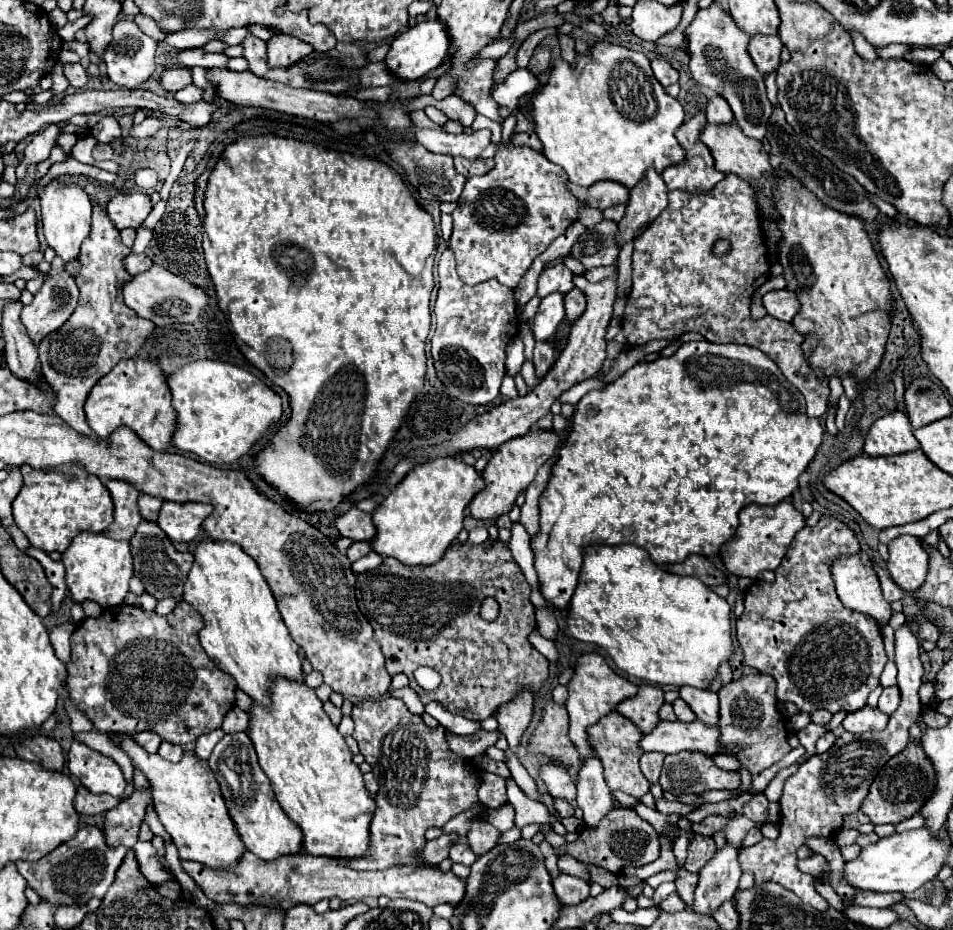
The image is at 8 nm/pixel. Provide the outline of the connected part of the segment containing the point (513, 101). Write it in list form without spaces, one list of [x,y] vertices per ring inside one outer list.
[[[529,69],[513,71],[505,83],[493,89],[493,99],[499,105],[499,117],[507,119],[513,111],[519,109],[519,99],[531,95],[539,87],[537,77]]]

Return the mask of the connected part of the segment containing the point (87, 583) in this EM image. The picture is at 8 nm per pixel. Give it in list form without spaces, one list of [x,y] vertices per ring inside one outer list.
[[[83,531],[63,553],[61,563],[65,565],[65,583],[73,603],[83,605],[85,601],[95,601],[101,607],[115,607],[123,603],[129,591],[129,579],[133,577],[133,559],[127,541],[115,541],[103,533]]]

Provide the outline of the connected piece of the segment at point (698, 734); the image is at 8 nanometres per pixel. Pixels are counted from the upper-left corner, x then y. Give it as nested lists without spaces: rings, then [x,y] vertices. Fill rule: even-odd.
[[[695,719],[691,723],[683,721],[659,721],[659,725],[641,739],[643,751],[661,751],[661,753],[681,753],[681,751],[701,751],[707,755],[727,753],[733,755],[739,749],[727,749],[721,743],[719,727],[703,725],[703,721]]]

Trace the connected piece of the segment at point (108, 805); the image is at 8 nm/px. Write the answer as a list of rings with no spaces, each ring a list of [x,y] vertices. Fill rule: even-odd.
[[[81,785],[77,787],[77,795],[73,799],[75,811],[79,815],[99,815],[99,813],[107,813],[117,803],[119,803],[117,797],[111,797],[111,795],[93,795],[85,787],[81,787]]]

